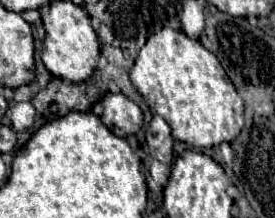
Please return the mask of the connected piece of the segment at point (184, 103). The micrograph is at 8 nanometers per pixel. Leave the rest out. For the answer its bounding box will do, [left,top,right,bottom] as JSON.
[129,27,243,147]

